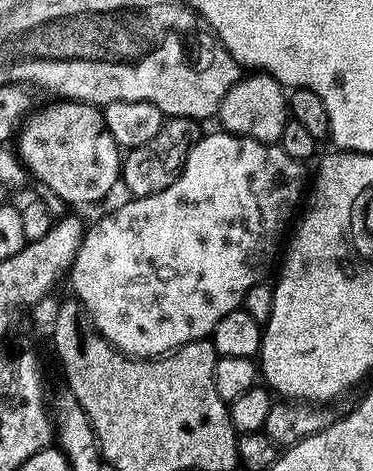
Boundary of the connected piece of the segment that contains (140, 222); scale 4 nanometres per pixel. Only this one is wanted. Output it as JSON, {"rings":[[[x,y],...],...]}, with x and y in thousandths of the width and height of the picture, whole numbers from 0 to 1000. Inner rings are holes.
{"rings":[[[574,278],[558,289],[536,287],[525,295],[523,308],[496,335],[496,352],[480,363],[480,376],[453,395],[442,395],[442,403],[408,416],[367,416],[343,423],[343,433],[330,433],[311,450],[271,461],[247,484],[241,478],[225,490],[223,512],[206,531],[201,554],[190,558],[185,597],[190,594],[190,611],[201,618],[193,622],[198,635],[212,639],[231,677],[244,682],[257,701],[316,747],[332,747],[346,758],[424,760],[453,747],[472,747],[507,726],[558,720],[566,703],[582,692],[582,684],[592,684],[592,675],[603,675],[603,667],[633,660],[649,648],[665,616],[718,592],[716,575],[724,573],[735,552],[740,558],[743,537],[751,533],[753,512],[761,507],[759,490],[767,488],[780,456],[786,456],[786,467],[804,439],[807,418],[818,408],[818,391],[812,399],[815,350],[804,342],[775,335],[775,327],[764,327],[764,318],[745,306],[702,306],[678,293],[627,289],[622,280]]]}

